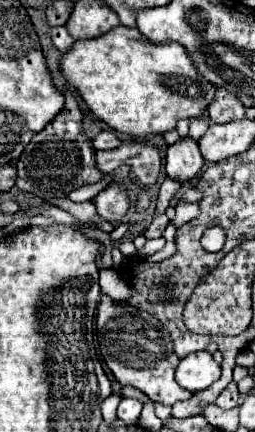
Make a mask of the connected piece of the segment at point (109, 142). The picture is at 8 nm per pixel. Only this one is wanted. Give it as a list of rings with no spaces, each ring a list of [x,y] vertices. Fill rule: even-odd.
[[[101,131],[95,139],[93,139],[93,147],[95,149],[103,149],[103,151],[109,151],[109,149],[115,149],[119,147],[121,141],[115,137],[115,133],[111,131]]]

